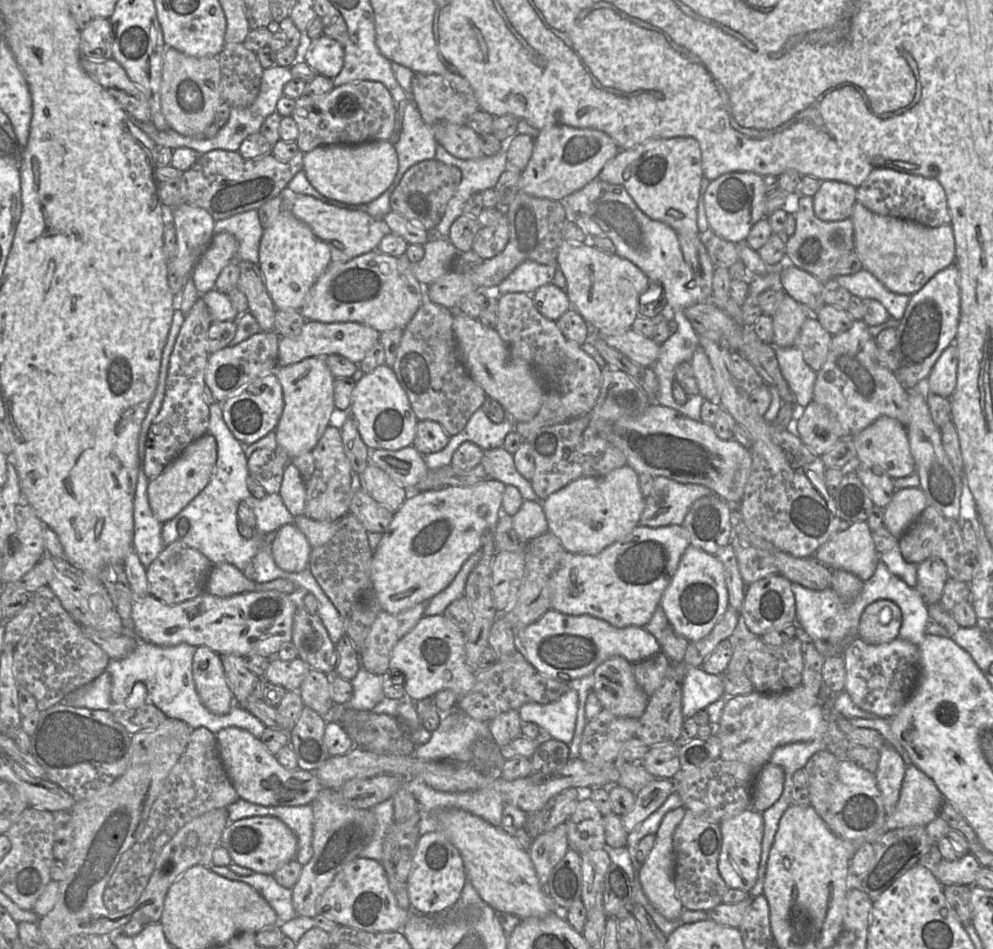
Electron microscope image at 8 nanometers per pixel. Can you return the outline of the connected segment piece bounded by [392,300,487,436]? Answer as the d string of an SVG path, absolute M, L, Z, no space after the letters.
M425 300L404 327L392 366L417 419L438 422L449 436L460 433L487 398L459 357L453 331L455 312L458 311Z

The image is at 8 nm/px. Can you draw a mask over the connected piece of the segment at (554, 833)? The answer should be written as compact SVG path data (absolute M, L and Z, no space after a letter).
M561 823L553 830L543 832L533 839L529 856L543 888L546 889L551 871L568 849L566 823Z

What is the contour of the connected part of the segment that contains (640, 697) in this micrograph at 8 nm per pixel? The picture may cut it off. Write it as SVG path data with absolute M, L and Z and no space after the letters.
M613 656L594 671L593 692L603 709L618 717L639 719L646 710L649 696L637 684L633 664Z

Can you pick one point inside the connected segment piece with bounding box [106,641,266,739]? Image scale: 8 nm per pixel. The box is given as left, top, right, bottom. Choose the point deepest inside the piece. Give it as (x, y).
(166, 672)

